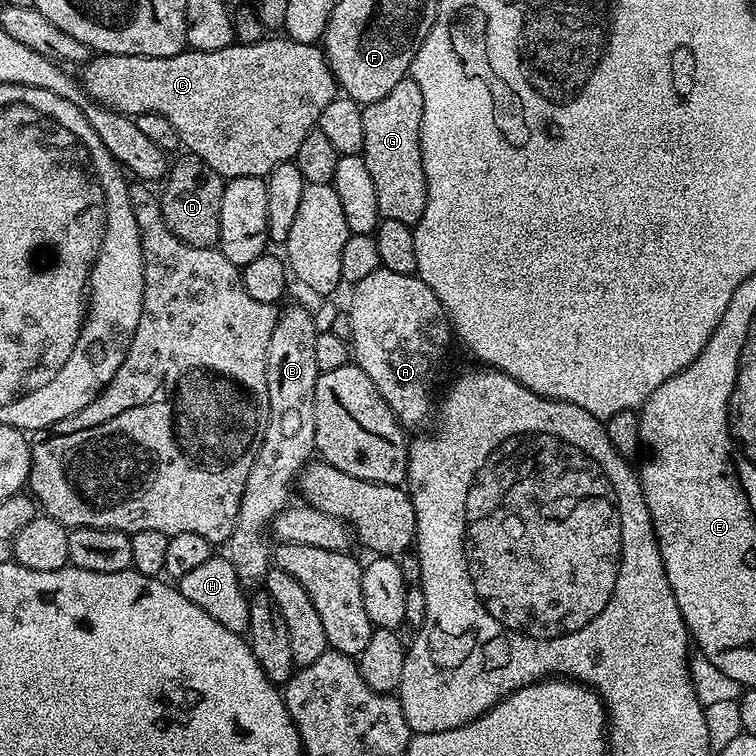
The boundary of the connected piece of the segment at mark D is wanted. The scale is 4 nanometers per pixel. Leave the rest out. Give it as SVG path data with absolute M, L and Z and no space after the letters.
M191 154L177 155L171 161L163 181L164 193L158 199L162 218L166 226L182 242L195 248L215 248L220 243L220 219L222 218L222 194L224 193L225 177L219 176L202 158Z

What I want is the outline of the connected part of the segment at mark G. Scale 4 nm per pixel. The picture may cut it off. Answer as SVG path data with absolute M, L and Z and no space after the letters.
M406 78L398 82L378 102L363 105L362 127L366 130L366 142L362 153L366 162L366 170L370 170L370 178L374 178L374 190L378 194L378 210L385 220L406 222L415 226L422 218L422 210L426 210L426 170L422 166L422 146L420 131L422 130L422 90L418 90L418 82Z

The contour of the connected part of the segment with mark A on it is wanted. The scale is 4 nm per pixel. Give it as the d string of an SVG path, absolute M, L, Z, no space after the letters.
M379 268L374 270L374 274L370 274L367 278L362 278L362 282L358 282L351 289L352 305L347 305L346 311L350 316L350 325L353 336L350 341L350 352L354 357L354 363L362 370L366 370L366 374L370 374L370 382L374 382L374 386L378 386L378 394L390 406L390 410L395 414L396 419L400 421L405 429L411 430L415 424L420 424L428 416L428 411L433 411L434 400L432 404L432 371L440 364L440 359L444 356L444 351L448 348L448 343L454 340L454 332L450 327L450 321L445 313L442 302L438 302L438 298L434 294L434 290L430 290L430 286L426 286L426 282L422 282L419 276L415 274L394 274L394 270L386 270Z

